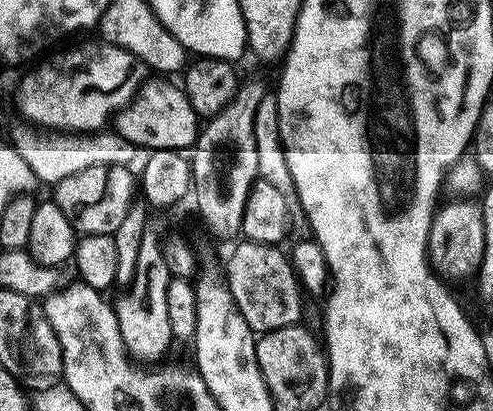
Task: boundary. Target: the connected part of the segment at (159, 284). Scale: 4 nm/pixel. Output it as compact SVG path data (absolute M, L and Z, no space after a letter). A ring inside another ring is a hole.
M148 227L145 235L141 239L141 251L137 255L137 267L135 268L135 278L130 285L126 286L123 298L114 302L113 308L117 315L117 323L121 331L121 339L125 346L126 352L132 358L140 357L141 360L147 361L150 357L159 357L166 351L170 345L173 345L171 328L169 327L169 307L167 306L167 288L171 282L172 275L165 265L163 258L163 246L161 237L155 234L155 229Z

